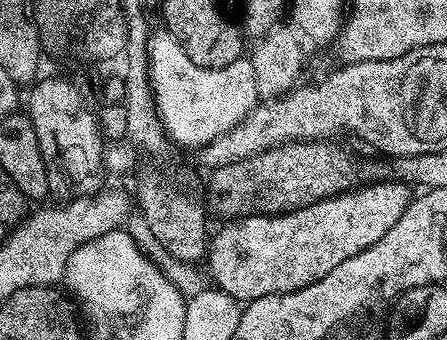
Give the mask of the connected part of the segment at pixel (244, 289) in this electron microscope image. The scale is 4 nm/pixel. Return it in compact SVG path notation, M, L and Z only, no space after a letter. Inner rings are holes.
M389 179L287 213L245 215L229 220L211 238L206 254L207 272L222 292L232 294L241 303L260 299L262 295L298 291L315 281L323 282L331 278L338 263L346 263L350 255L376 245L402 219L410 200L408 193L409 186L404 182Z

